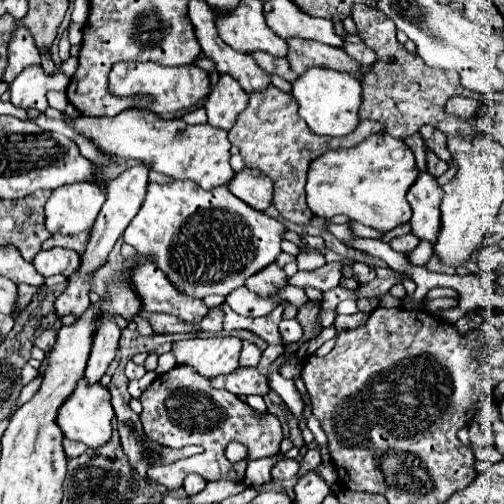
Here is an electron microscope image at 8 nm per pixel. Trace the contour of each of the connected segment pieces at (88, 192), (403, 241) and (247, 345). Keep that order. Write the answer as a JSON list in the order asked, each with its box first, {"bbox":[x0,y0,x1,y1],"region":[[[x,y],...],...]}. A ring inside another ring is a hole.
[{"bbox":[44,182,106,234],"region":[[[94,182],[58,186],[46,202],[44,224],[52,234],[80,234],[94,226],[106,194]]]},{"bbox":[390,232,418,254],"region":[[[408,232],[408,234],[404,234],[404,236],[392,238],[392,240],[390,240],[390,246],[392,246],[396,252],[410,254],[410,252],[418,246],[418,238],[416,238],[412,232]]]},{"bbox":[240,340,260,366],"region":[[[248,340],[242,342],[242,350],[240,350],[240,364],[242,366],[256,366],[260,360],[260,348]]]}]

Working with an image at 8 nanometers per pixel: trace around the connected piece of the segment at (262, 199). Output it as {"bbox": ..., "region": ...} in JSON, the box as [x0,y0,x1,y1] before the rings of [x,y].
{"bbox":[228,168,272,210],"region":[[[244,168],[232,176],[228,190],[256,210],[266,210],[272,200],[272,180],[260,170]]]}

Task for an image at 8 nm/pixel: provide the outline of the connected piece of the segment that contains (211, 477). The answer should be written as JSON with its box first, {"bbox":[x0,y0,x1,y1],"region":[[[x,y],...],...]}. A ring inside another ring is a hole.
{"bbox":[140,366,284,490],"region":[[[176,366],[170,372],[158,376],[140,396],[144,406],[140,418],[150,440],[170,446],[184,448],[186,444],[200,444],[204,452],[200,456],[192,456],[186,460],[178,460],[170,466],[154,466],[148,472],[148,480],[168,490],[182,488],[182,482],[188,474],[200,474],[206,482],[230,480],[244,482],[244,470],[250,460],[264,458],[276,454],[280,450],[280,442],[284,438],[280,420],[270,414],[256,414],[246,402],[226,390],[210,388],[210,382],[190,366]],[[230,442],[240,442],[246,446],[248,456],[240,462],[230,462],[226,458],[226,446]]]}

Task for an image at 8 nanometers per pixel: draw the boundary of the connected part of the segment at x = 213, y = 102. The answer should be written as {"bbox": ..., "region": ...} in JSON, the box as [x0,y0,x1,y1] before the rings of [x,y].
{"bbox":[206,74,248,130],"region":[[[220,74],[210,98],[206,100],[208,124],[214,128],[230,130],[240,112],[248,106],[248,92],[230,76]]]}

